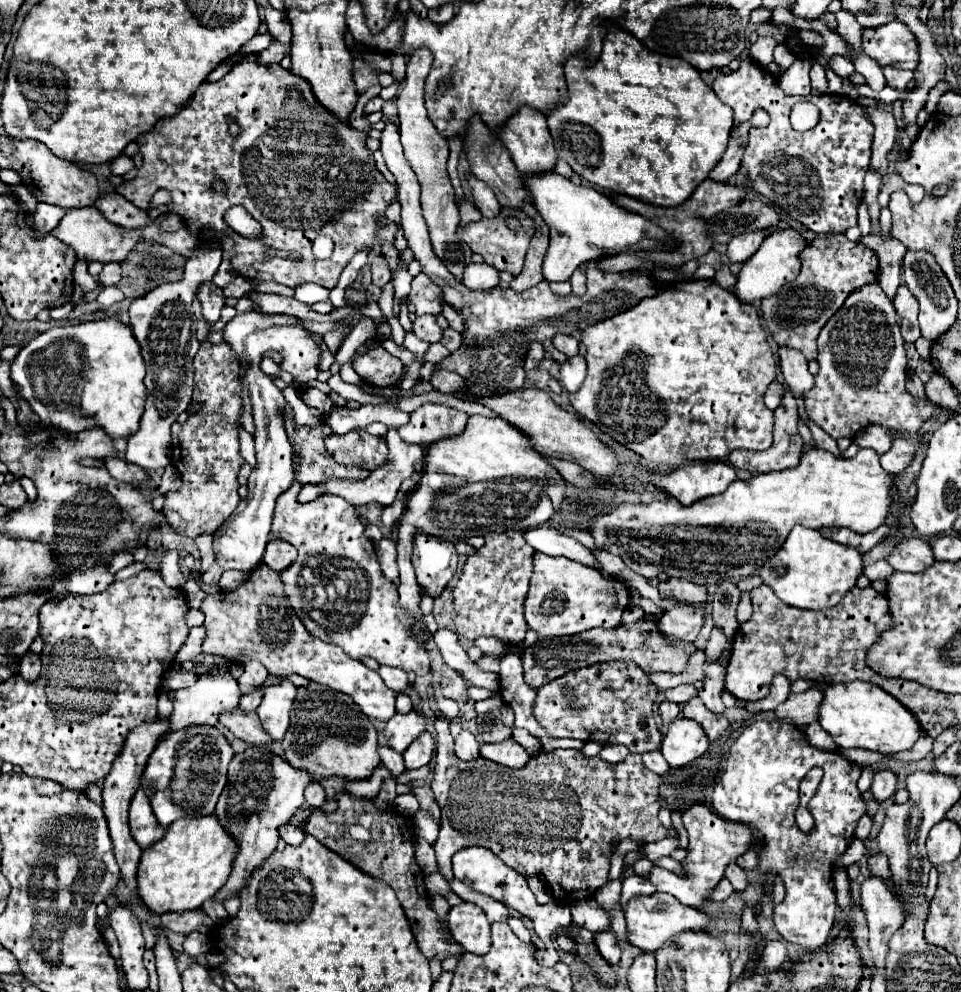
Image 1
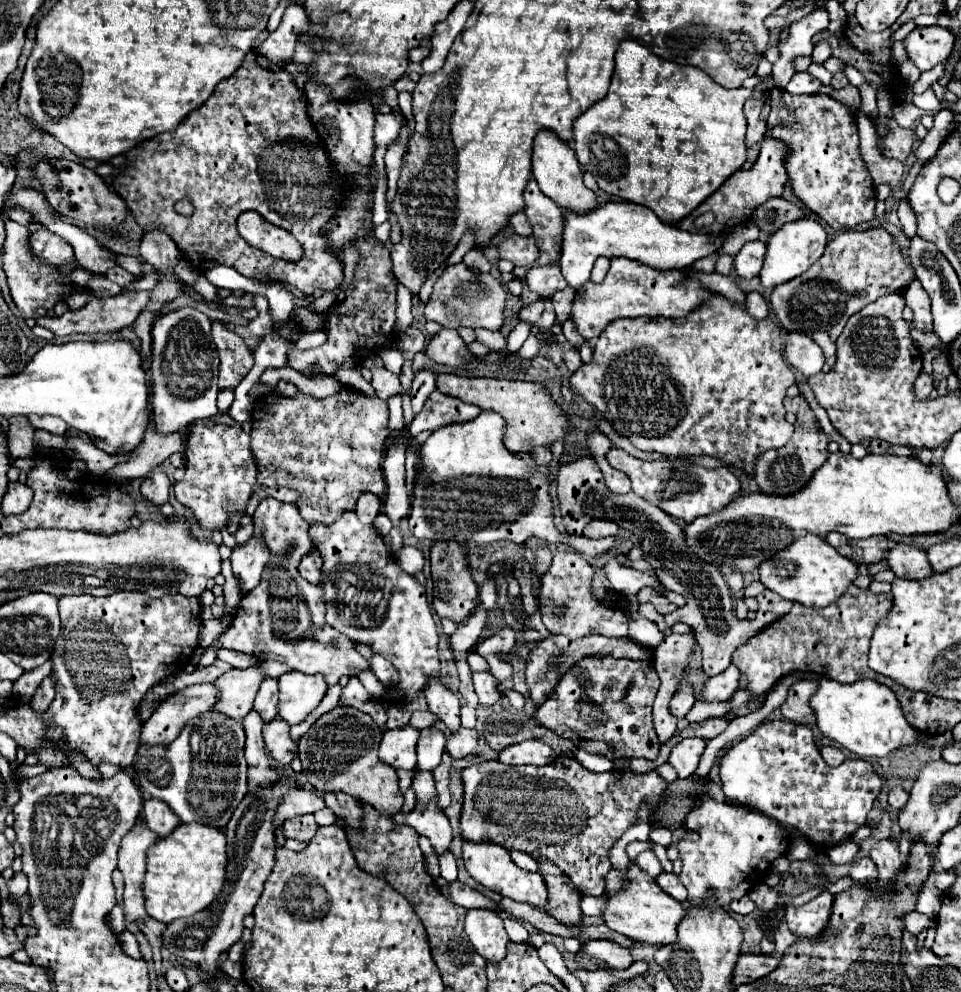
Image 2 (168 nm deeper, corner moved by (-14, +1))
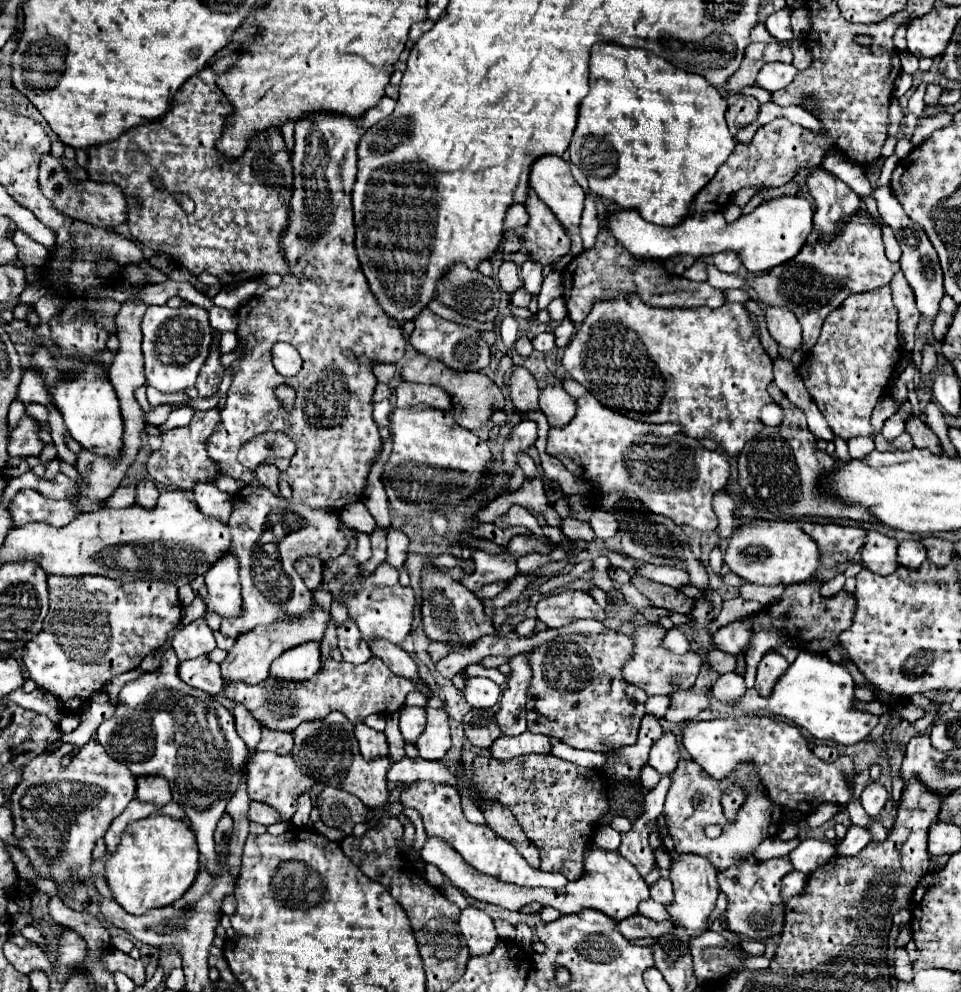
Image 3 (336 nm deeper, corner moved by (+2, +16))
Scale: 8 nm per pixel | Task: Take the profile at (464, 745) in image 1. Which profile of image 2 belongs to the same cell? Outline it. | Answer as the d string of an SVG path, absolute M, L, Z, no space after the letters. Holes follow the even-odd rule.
M460 729L458 733L454 733L448 743L446 743L446 749L452 757L466 757L466 755L472 755L478 747L478 731L476 729Z

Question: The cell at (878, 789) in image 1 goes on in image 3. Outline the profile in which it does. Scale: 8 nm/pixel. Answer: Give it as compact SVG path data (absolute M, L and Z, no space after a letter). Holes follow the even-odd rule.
M872 782L864 788L864 792L860 794L860 802L864 806L864 810L868 812L868 816L878 816L882 812L882 808L886 806L886 800L888 800L888 792L882 784L878 782Z

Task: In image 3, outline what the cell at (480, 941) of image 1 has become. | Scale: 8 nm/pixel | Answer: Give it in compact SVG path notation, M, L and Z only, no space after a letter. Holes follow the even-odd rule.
M468 906L466 910L462 910L458 924L468 942L472 956L490 954L492 948L498 944L498 934L496 934L494 922L486 912L482 912L474 906Z

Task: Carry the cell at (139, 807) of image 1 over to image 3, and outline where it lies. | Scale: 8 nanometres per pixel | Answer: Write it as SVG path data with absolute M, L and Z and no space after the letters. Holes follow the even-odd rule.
M140 776L136 796L142 802L152 802L156 808L162 808L172 800L168 780L164 780L164 776Z

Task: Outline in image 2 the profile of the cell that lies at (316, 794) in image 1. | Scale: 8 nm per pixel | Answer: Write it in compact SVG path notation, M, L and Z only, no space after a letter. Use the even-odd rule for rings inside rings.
M330 791L330 793L324 793L324 801L326 801L326 807L330 807L338 817L344 817L346 819L346 825L356 825L360 827L360 817L362 817L362 805L344 795L344 793L336 793L336 791Z

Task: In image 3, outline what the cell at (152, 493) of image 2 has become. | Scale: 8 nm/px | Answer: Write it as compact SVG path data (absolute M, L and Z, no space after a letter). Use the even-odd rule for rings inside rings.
M142 480L138 486L136 486L138 494L136 494L136 502L142 506L142 508L154 508L156 506L156 500L158 500L158 494L160 490L156 488L156 484L152 480Z

